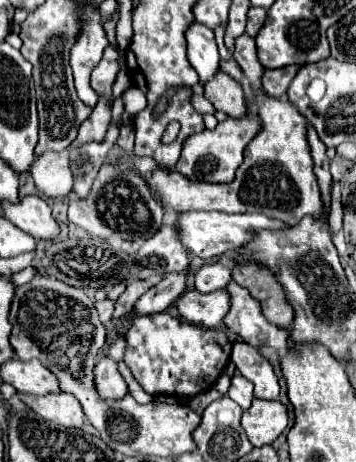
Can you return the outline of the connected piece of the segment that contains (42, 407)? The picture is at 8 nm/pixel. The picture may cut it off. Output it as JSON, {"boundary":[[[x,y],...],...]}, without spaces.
{"boundary":[[[53,392],[45,396],[33,396],[33,394],[19,394],[17,396],[41,418],[51,420],[57,426],[63,428],[79,428],[85,420],[85,414],[81,410],[81,404],[75,396],[67,392]]]}

